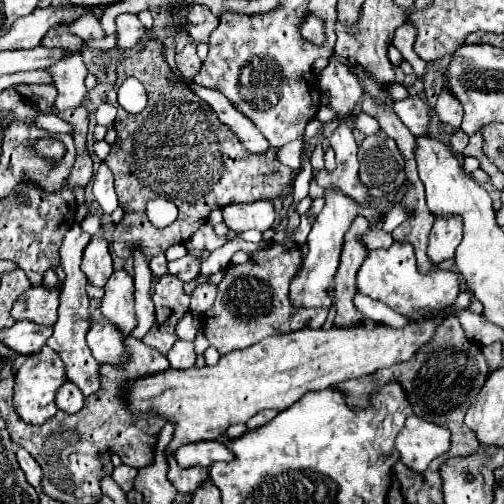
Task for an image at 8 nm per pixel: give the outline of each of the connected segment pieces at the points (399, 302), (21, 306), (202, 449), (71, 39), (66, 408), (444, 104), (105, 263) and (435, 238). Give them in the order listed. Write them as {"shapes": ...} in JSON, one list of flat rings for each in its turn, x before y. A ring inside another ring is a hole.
{"shapes":[[[392,244,388,250,368,254,366,262,358,272,358,290,374,300,384,302,386,306,404,316,422,320,426,314,430,314,430,310,440,310,456,300,460,292,460,280,458,274,438,268,434,268,428,276,422,276,416,270,414,248,410,248,410,244]],[[32,286,22,296,18,296,10,310,10,316,14,320,28,320,40,326,54,326,58,304,60,304,58,290,46,292,40,286]],[[212,440,206,444,186,444,174,452,174,458,180,468,210,468,214,462,230,462,234,460,232,452,226,450,226,444,220,440]],[[62,26,62,28,52,28,44,36,42,46,46,46,46,48,64,48,64,50,70,50,70,52,80,52,82,40,78,40,76,36,70,36,68,26]],[[66,380,56,394,58,410,62,410,66,414,76,414,82,408,82,404,84,404,84,396,82,396,80,388,74,382]],[[446,88,442,90,442,94,438,98,436,114,442,124,448,124,452,130,460,130,462,114,464,114,462,104,458,104,458,100,454,100,454,96,450,96,450,92,446,92]],[[92,236,90,244,86,246,84,260,82,260,82,272,88,276,88,282,92,286,104,286,106,280,112,274,112,256,108,250,108,242,102,236]],[[436,218,428,242,428,258,432,266,440,266,442,262,452,260,460,240,462,240,462,222,458,218,450,220]]]}

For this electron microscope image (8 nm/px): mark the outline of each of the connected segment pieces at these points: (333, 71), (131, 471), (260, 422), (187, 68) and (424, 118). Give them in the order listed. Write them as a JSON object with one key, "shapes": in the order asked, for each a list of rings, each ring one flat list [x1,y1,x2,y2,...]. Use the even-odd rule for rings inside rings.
{"shapes":[[[332,56,328,66,320,72,318,80,320,86,326,88,332,96,332,110,336,110,340,114,340,120,346,122,362,96,362,86,358,78,350,72,348,64]],[[118,466,112,474,112,478,116,480,116,484,124,490,124,492,130,492,134,488,134,478,136,478,138,470,136,468,130,468,130,466]],[[264,410,264,412,258,412,258,414,254,414,254,416,246,422,246,426,248,426,248,430,254,430,254,428,264,426,266,422,270,422,274,416,276,416,276,412,274,412,274,410]],[[186,44,184,46,184,50,180,50,178,54,176,54,176,68,178,68,178,72,184,76,184,78,188,78,188,80,192,80,196,74,198,74,198,68,200,68,200,58,198,58,198,54,196,54,196,46,194,44]],[[408,96,404,100,394,102,394,112,404,122,404,126,412,130,414,136,426,134,426,126,428,126,428,118,430,118,426,100,418,98,418,96]]]}

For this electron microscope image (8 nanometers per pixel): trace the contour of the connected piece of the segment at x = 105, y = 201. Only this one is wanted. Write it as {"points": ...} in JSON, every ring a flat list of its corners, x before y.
{"points":[[104,164,98,168,94,176,94,196,106,216,118,208,118,200,114,192,114,178,112,178,112,172]]}

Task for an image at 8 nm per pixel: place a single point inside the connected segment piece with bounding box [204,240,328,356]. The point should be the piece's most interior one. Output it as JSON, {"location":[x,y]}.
{"location":[253,302]}

